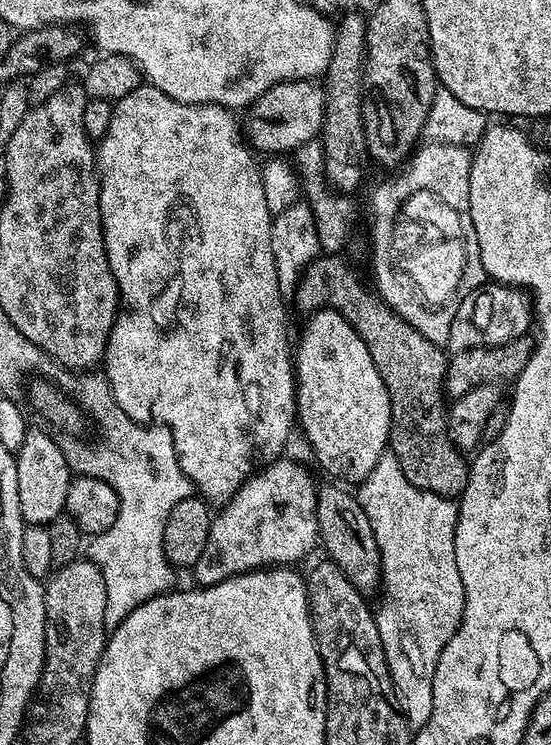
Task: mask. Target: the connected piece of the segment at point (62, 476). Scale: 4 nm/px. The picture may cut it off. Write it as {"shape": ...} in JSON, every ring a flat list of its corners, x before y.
{"shape":[[29,431,22,446,15,452,18,470,18,506,25,525,49,525,64,512,66,490,74,475,64,457,63,447,46,432]]}

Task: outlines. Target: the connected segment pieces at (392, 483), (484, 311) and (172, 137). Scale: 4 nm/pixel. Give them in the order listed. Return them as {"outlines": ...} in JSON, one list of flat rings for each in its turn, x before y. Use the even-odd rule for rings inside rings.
{"outlines":[[[389,455,388,476,376,474,363,485,362,503,366,518,374,530,374,538,380,550,380,570,382,573,382,596,384,605,376,616,380,627,380,637,384,643,384,653,388,668,392,672,392,683,402,697,409,724,413,729,421,728,432,713,432,683,436,674,436,664,448,639,458,630,460,619,464,617,464,586,462,574,458,574,458,562,454,558,454,530,456,529,455,499,439,496,426,488,414,486,406,478,398,458]],[[485,282,473,292,461,295,460,305,452,312,450,338,446,348,455,354,471,348,482,347,487,350,497,346,519,341,534,324,534,308,527,291,499,282]],[[144,82,130,94,115,101,110,126,106,134,99,137,94,148,98,206,106,213,110,254,114,258,116,277,121,285,120,309,108,331,108,345,102,361,103,375,118,404,133,418,139,417,139,412,149,412,152,415,149,417,155,423,164,424,171,430,176,461,192,481,195,491,204,500,213,505,216,503,216,506,227,504,230,497,253,475,257,466,272,462,283,453,280,451,287,446,288,435,292,428,294,432,294,425,298,420,294,348,290,340,288,344,288,312,284,309,286,299,279,292,278,271,271,245,274,215,267,208,261,165,256,164,257,157,253,149,242,143,241,133,239,136,233,130,232,116,229,109,218,104,187,104,170,98,170,94,162,94,162,90]]]}

